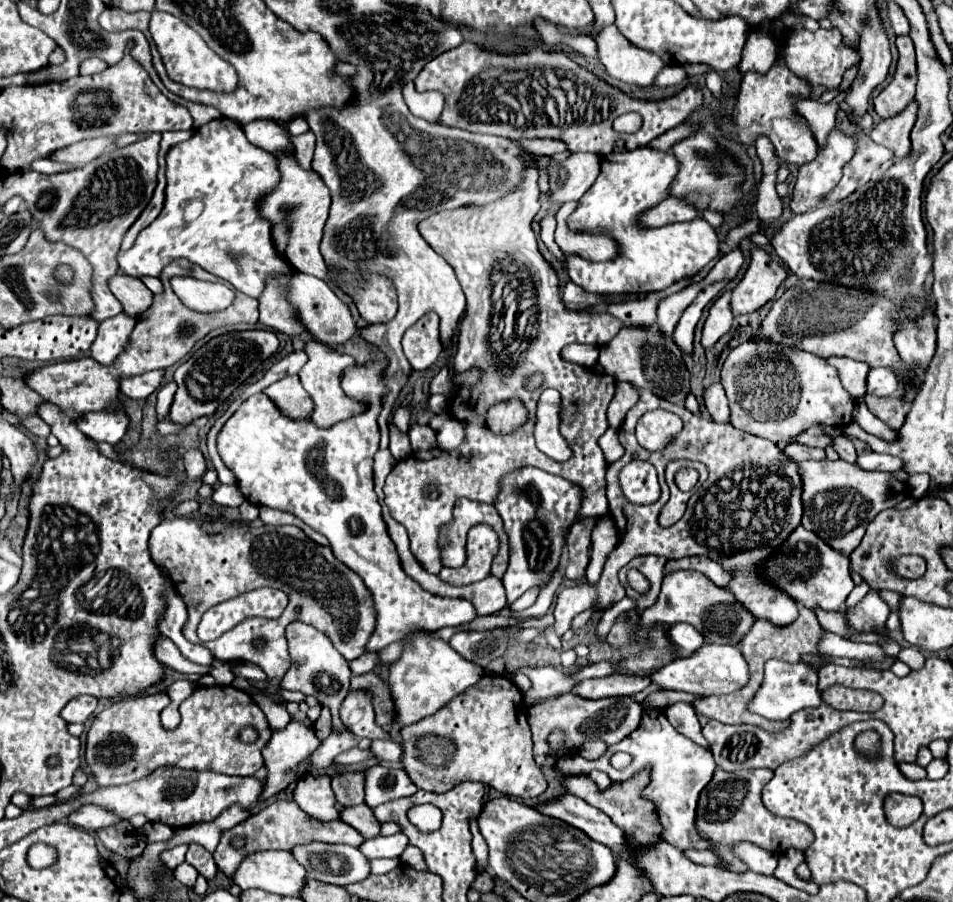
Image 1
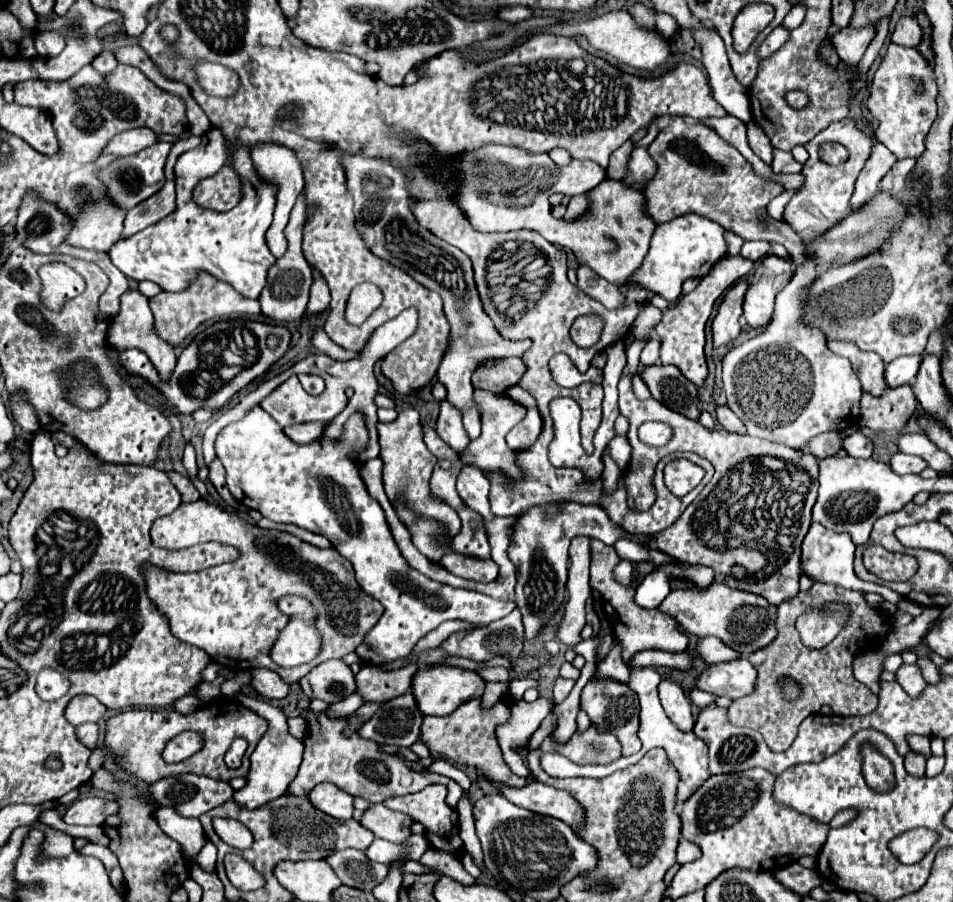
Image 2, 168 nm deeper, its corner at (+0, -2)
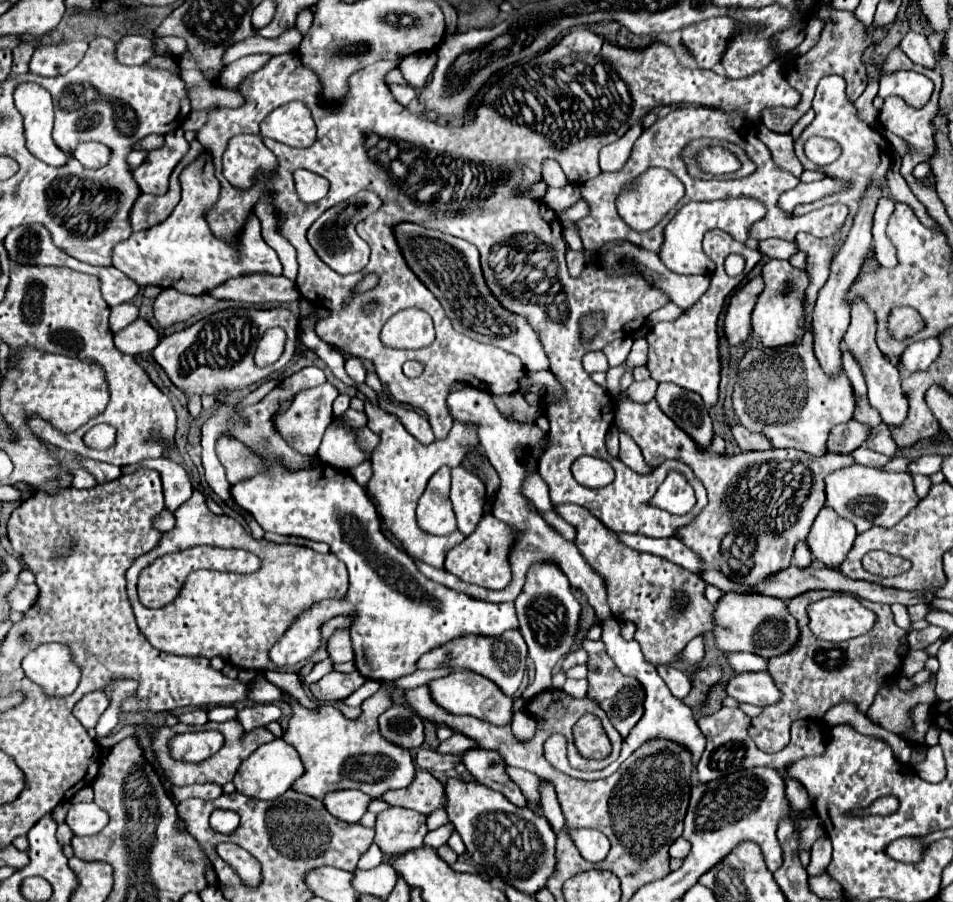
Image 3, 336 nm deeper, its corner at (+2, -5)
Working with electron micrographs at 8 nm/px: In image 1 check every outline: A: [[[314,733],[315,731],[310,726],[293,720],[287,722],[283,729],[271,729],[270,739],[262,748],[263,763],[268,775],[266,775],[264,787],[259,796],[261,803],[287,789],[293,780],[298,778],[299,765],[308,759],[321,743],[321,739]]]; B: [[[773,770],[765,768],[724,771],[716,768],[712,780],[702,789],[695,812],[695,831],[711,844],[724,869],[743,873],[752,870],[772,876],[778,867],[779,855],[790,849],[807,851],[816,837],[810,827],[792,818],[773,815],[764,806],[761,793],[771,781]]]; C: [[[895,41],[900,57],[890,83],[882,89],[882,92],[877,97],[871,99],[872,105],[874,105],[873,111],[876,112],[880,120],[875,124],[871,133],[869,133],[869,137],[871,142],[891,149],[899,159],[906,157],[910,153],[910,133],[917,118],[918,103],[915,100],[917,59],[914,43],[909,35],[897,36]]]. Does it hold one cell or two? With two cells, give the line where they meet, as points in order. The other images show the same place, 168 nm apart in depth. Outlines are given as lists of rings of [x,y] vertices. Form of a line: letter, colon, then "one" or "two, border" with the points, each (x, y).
A: one
B: two, border (778, 855), (747, 841), (736, 842), (732, 847), (733, 852), (749, 869)
C: two, border (915, 100), (898, 114), (880, 119)

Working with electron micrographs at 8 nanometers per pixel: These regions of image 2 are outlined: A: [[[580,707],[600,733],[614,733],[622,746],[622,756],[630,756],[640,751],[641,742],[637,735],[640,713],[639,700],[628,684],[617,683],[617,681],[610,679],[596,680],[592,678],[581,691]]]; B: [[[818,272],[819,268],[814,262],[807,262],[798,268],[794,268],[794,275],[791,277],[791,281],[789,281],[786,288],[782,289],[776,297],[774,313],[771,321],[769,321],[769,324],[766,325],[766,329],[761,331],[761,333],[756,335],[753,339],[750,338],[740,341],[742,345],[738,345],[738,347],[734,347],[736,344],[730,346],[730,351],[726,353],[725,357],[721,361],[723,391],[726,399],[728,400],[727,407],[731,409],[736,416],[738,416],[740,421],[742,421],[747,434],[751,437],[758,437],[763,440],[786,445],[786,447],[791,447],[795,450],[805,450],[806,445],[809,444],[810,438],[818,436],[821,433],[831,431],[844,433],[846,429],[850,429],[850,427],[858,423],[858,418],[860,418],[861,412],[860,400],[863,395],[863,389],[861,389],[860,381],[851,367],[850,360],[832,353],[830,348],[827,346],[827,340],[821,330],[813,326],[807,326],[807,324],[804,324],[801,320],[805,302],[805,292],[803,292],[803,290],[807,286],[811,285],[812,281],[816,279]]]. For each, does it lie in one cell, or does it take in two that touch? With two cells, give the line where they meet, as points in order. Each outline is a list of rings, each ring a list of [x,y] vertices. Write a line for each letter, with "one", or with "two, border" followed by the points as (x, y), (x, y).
A: one
B: one

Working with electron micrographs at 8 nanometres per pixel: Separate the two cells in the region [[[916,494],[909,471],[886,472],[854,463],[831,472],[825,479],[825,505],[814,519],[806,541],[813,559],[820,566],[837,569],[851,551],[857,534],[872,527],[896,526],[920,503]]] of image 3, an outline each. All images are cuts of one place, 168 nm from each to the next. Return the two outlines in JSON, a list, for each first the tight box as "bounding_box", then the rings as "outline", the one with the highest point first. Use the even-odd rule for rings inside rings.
[{"bounding_box":[825,463,920,534],"outline":[[[854,463],[853,466],[835,470],[825,479],[825,505],[837,515],[852,522],[857,534],[872,527],[893,528],[913,510],[920,497],[916,495],[909,471],[886,472]]]},{"bounding_box":[806,505,856,569],"outline":[[[824,505],[812,523],[806,542],[820,566],[837,569],[851,551],[856,535],[850,520]]]}]

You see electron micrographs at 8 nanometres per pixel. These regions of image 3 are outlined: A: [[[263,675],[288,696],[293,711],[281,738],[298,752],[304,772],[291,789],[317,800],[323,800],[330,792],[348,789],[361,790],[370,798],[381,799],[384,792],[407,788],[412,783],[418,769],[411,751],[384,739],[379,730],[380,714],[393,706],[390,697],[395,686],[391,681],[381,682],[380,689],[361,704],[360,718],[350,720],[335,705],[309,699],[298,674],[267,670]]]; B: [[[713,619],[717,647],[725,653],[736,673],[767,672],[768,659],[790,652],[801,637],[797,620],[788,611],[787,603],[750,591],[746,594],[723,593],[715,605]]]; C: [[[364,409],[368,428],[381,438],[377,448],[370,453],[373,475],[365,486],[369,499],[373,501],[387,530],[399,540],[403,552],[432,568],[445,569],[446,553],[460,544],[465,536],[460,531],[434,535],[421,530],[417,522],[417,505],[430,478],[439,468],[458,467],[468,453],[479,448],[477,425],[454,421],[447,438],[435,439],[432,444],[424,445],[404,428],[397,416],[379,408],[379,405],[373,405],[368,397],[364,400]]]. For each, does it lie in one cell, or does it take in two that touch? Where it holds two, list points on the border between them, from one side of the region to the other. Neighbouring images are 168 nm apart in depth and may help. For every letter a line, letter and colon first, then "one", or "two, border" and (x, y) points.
A: two, border (288, 696), (292, 696), (305, 707), (312, 709), (318, 708), (320, 702)
B: two, border (725, 653), (728, 651), (750, 652), (756, 653), (767, 660)
C: one

